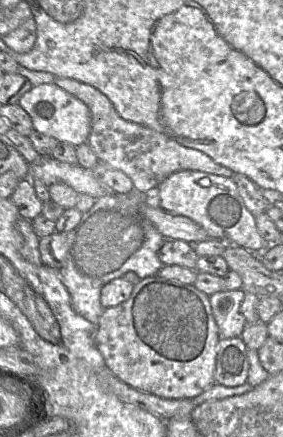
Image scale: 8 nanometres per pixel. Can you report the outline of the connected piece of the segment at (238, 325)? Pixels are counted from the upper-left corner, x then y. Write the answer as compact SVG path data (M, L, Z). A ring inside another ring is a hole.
M222 290L209 296L212 314L218 326L220 338L240 337L246 325L240 306L245 292Z

